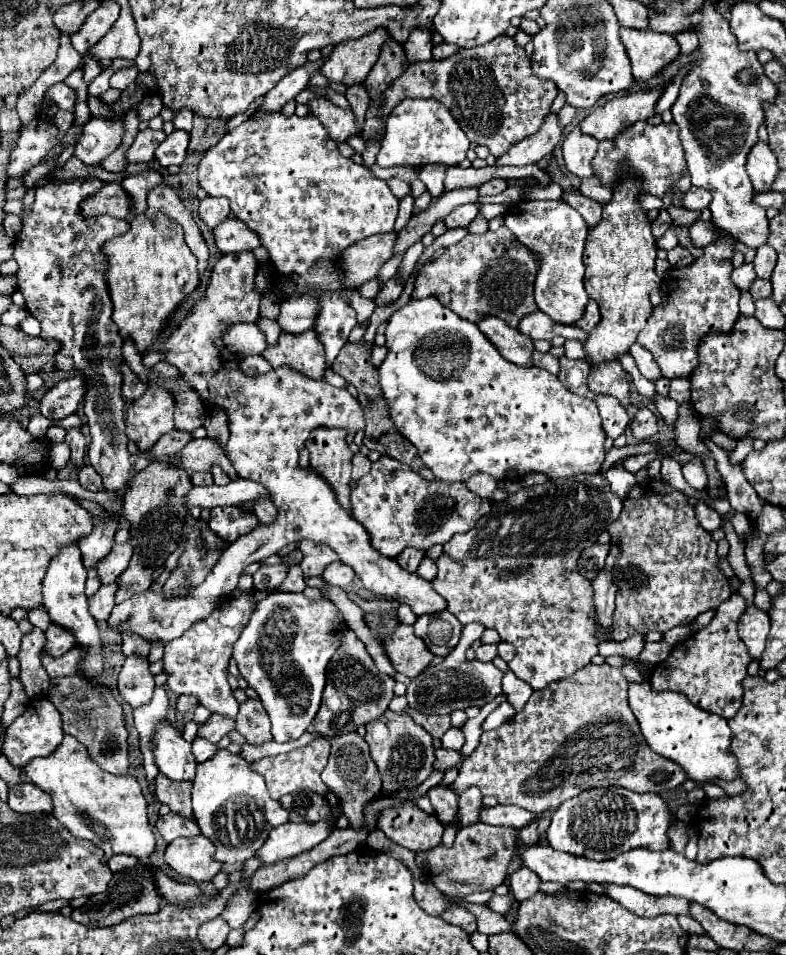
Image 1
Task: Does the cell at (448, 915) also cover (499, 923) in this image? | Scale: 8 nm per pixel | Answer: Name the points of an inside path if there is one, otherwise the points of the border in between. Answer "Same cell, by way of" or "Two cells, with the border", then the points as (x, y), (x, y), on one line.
Two cells, with the border (461, 904), (461, 906), (466, 907), (466, 909), (469, 909), (473, 914), (475, 914), (477, 919), (477, 930)

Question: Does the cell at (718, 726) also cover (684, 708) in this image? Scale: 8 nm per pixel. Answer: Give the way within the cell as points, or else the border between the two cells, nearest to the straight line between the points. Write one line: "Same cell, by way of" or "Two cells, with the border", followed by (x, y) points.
Same cell, by way of (694, 727)

